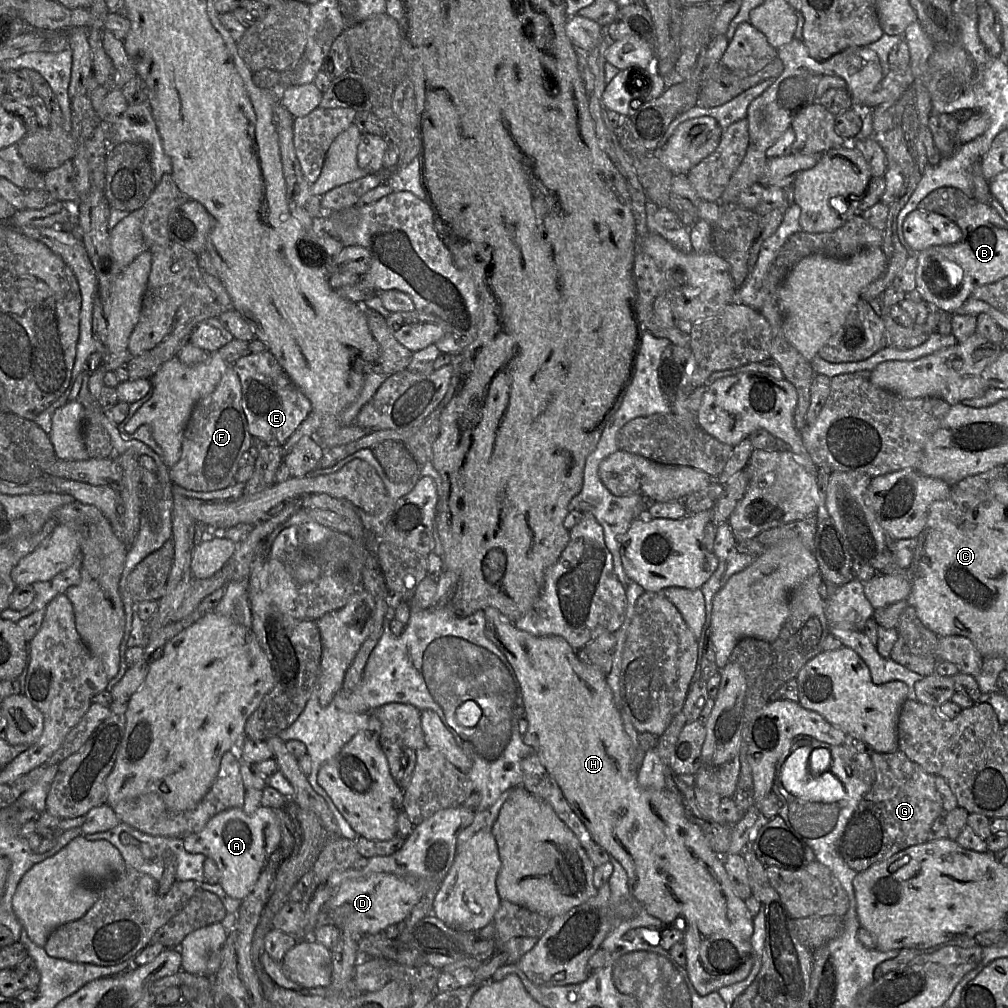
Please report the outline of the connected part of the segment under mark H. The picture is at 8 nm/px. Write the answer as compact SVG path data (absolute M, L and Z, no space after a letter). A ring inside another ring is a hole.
M487 607L483 610L486 617L485 634L497 648L505 655L512 666L515 675L520 683L525 706L525 717L528 721L526 733L522 736L523 742L533 748L539 756L541 763L549 775L557 782L567 802L585 824L595 843L603 847L625 868L628 875L628 885L631 896L638 901L645 910L652 916L660 919L664 925L684 923L686 926L682 940L686 950L686 970L688 976L698 994L705 996L721 987L744 980L754 964L752 951L752 935L754 922L744 900L734 892L728 873L724 865L723 855L714 852L707 841L699 825L691 821L685 813L680 799L668 789L643 788L638 783L638 770L634 767L634 746L625 732L621 711L618 708L613 693L608 685L607 676L596 666L586 661L579 652L576 652L571 645L561 636L535 636L516 627L506 616L494 607Z

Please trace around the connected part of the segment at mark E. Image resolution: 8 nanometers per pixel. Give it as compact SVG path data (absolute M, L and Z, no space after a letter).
M269 351L249 353L233 363L241 383L241 405L252 436L260 437L267 445L283 446L312 411L311 402L292 382L274 355Z

